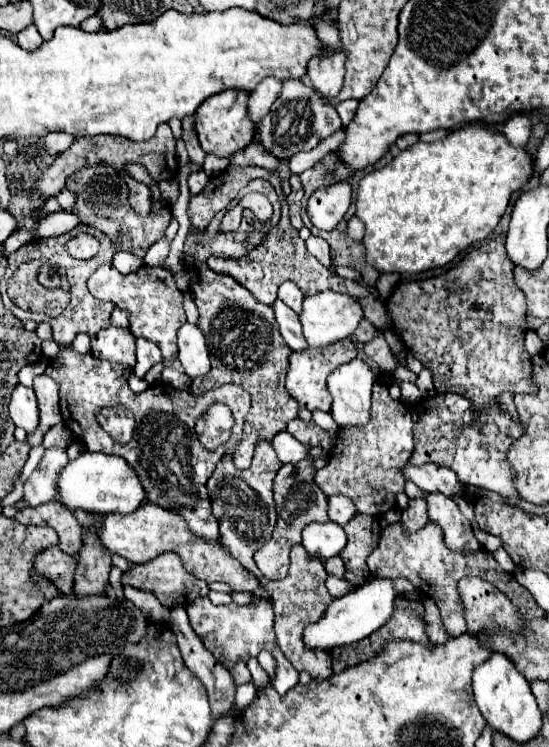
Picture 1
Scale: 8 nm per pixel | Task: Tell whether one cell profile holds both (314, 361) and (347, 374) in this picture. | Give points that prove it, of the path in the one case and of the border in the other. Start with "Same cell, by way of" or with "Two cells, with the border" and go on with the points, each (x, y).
Two cells, with the border (330, 412), (333, 397), (327, 386), (327, 378), (339, 366), (358, 358)

